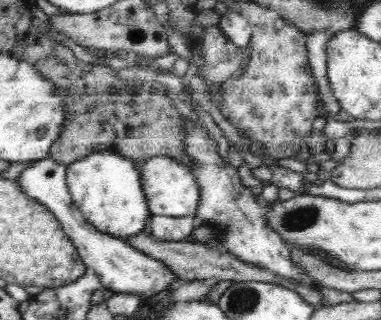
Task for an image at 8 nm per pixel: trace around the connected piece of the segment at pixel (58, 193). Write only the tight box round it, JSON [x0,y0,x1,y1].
[17,156,176,296]

